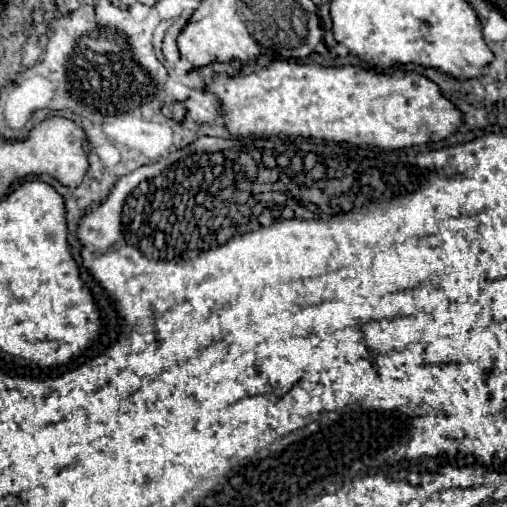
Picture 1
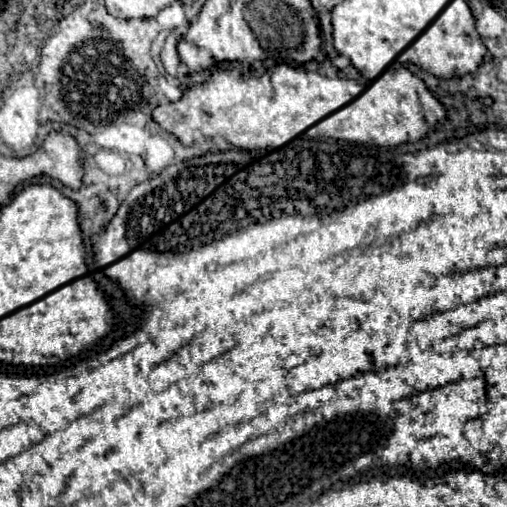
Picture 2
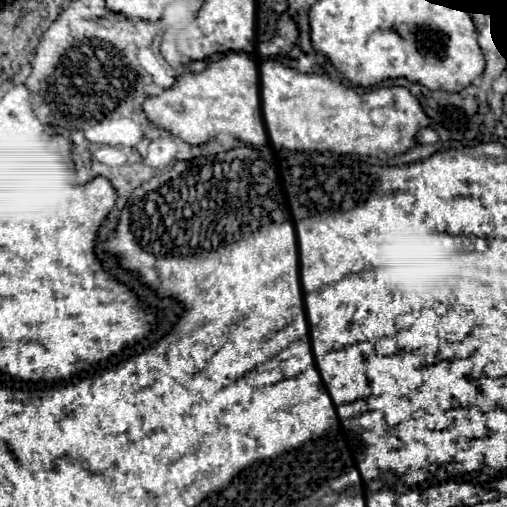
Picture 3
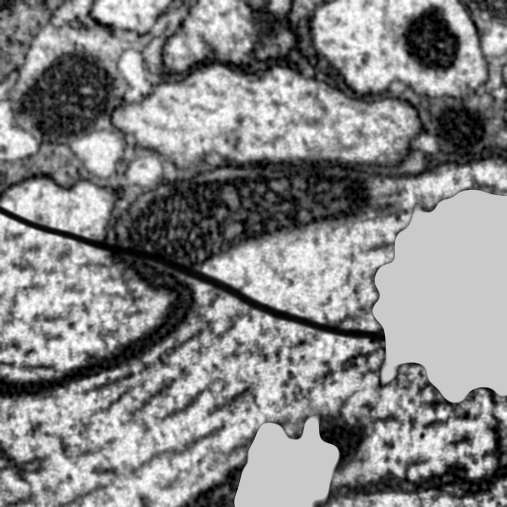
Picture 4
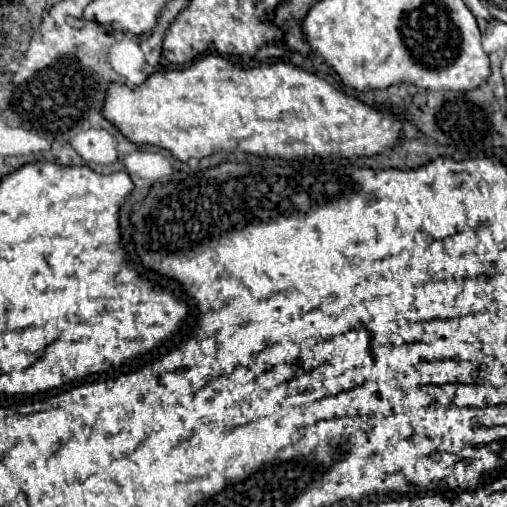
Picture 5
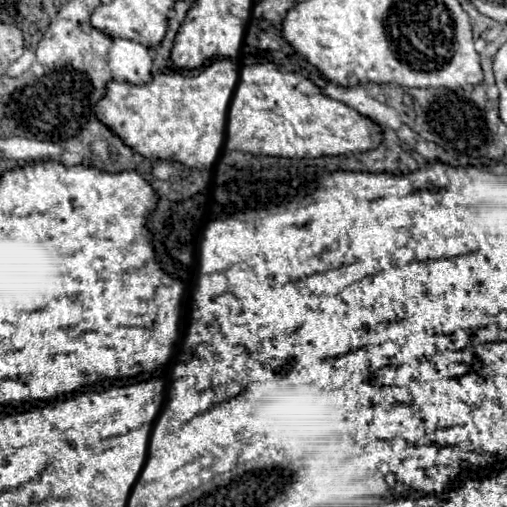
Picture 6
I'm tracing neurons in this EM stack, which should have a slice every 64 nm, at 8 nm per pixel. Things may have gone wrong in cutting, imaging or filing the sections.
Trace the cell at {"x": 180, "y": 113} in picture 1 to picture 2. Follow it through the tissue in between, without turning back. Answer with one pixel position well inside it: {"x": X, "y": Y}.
{"x": 288, "y": 108}

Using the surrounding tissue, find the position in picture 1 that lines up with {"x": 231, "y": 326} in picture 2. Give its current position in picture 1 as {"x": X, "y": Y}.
{"x": 234, "y": 330}

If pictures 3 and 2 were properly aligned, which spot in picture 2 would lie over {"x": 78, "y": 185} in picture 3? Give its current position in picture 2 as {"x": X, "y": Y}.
{"x": 77, "y": 193}

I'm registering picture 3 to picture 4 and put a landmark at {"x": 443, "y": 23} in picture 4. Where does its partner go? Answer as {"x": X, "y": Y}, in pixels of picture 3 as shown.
{"x": 439, "y": 20}

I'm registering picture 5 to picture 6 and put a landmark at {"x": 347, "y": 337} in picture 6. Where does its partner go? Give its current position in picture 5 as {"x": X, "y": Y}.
{"x": 354, "y": 339}

